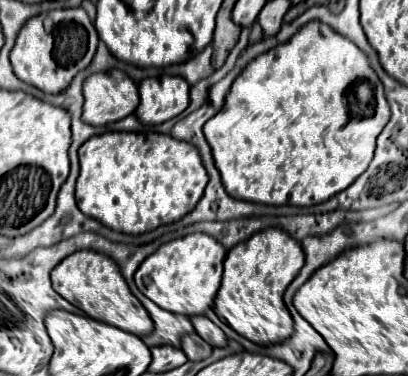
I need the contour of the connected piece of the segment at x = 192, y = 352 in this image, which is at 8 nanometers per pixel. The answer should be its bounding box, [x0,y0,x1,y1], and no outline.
[181,332,211,360]

